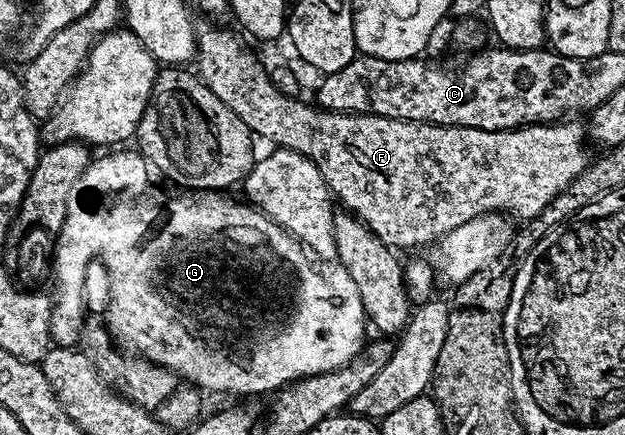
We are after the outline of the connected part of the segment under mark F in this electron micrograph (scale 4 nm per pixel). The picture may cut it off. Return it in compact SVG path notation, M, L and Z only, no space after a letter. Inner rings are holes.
M198 21L195 26L197 36L195 73L197 77L205 83L207 88L211 88L211 92L215 92L215 96L219 96L219 100L223 100L223 104L227 104L227 108L231 108L231 112L235 112L235 116L239 116L239 120L243 120L243 124L249 126L250 131L258 139L266 138L267 141L274 142L272 144L274 147L293 150L297 154L310 158L317 165L323 180L329 186L330 195L338 203L341 201L345 205L342 207L348 213L356 214L372 234L379 236L379 240L383 240L383 244L392 246L398 251L409 250L412 246L425 246L428 242L434 241L433 243L436 243L446 234L457 230L463 224L467 224L467 220L478 218L481 214L504 212L514 219L516 219L515 217L521 218L520 220L534 218L536 214L547 208L547 204L551 204L551 200L555 200L555 196L559 196L559 192L566 190L572 184L574 178L578 178L585 171L587 165L587 157L585 158L587 130L582 123L580 126L577 120L558 120L552 124L519 126L516 130L480 130L466 126L435 126L431 122L404 122L398 118L384 118L378 114L342 114L340 110L323 110L313 104L308 106L307 103L301 102L300 97L281 93L280 89L272 83L270 71L257 63L255 55L241 50L240 40L231 31L220 30L217 24L205 22Z

